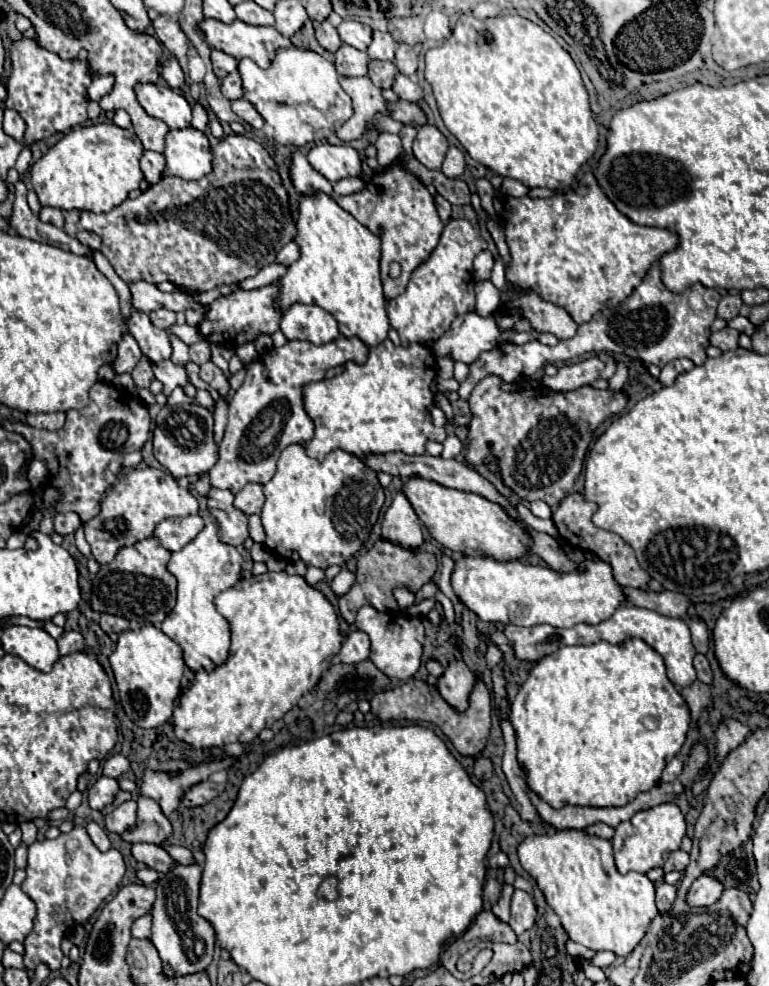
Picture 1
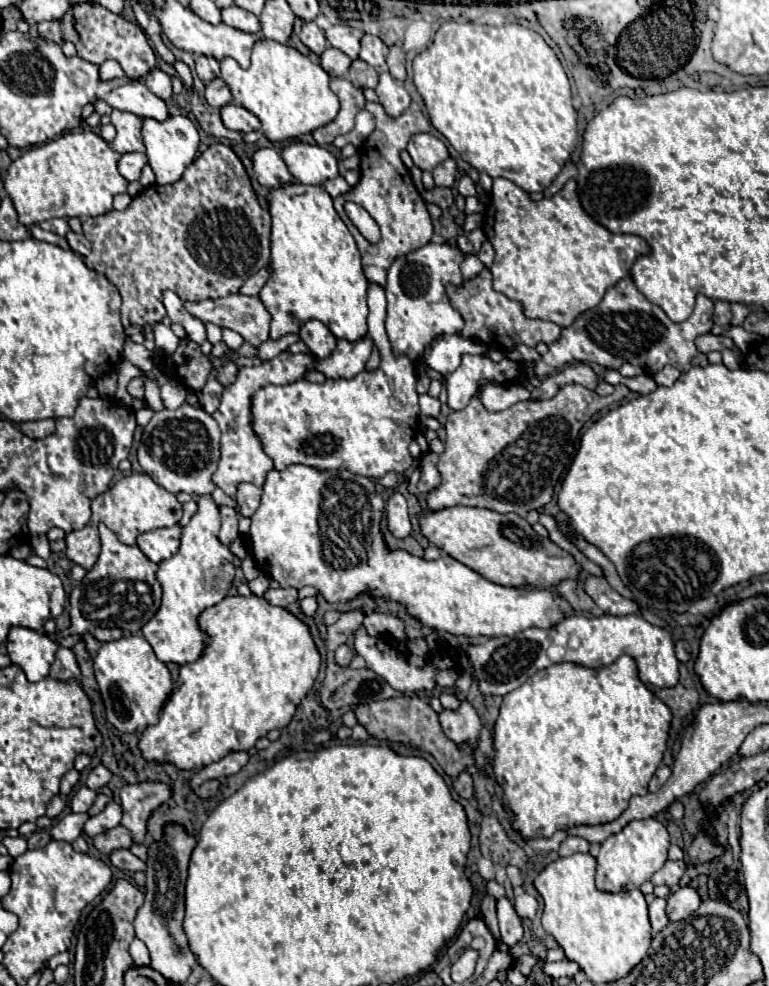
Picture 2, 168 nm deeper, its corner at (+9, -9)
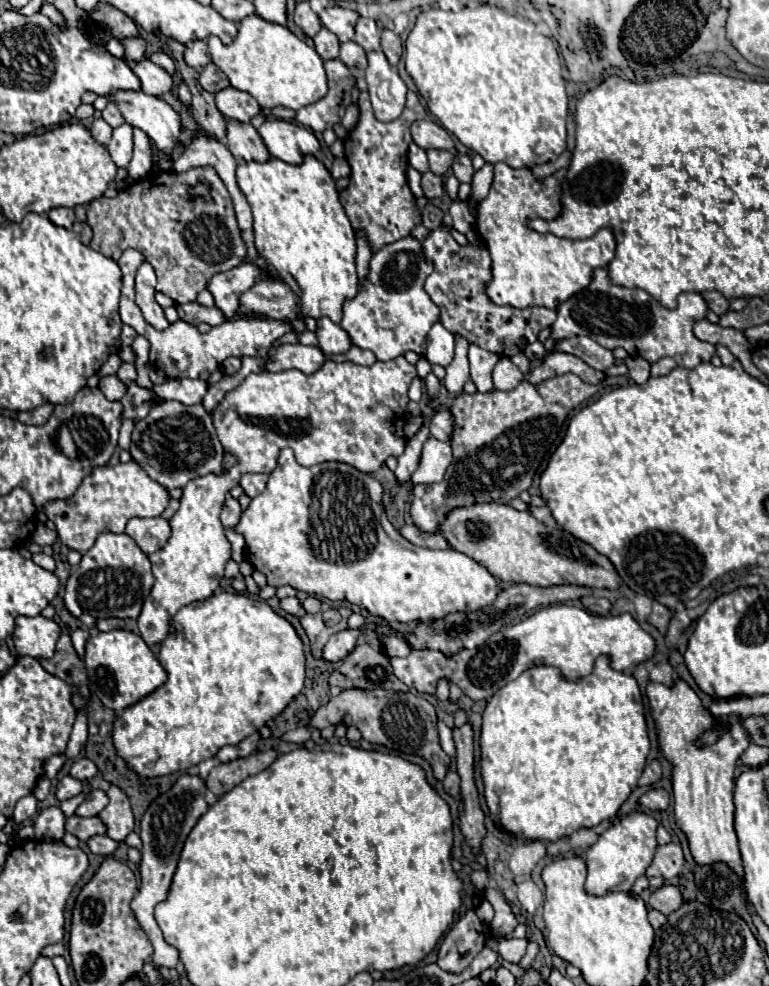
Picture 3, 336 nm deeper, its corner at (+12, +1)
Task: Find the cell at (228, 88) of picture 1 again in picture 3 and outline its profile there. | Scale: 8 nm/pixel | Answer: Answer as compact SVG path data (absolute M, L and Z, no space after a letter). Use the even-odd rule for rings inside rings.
M212 62L202 68L198 82L200 82L200 86L202 86L206 92L212 92L212 94L216 94L216 92L220 92L220 90L224 90L224 88L230 86L226 74L224 74L218 66L214 66Z

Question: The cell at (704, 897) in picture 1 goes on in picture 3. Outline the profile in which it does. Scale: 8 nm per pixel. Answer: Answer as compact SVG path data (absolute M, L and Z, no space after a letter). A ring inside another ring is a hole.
M664 884L662 888L658 888L658 890L652 892L648 904L650 904L654 910L662 912L664 916L668 916L668 914L672 914L672 912L676 912L676 910L680 908L680 904L682 904L682 894L680 894L678 886Z

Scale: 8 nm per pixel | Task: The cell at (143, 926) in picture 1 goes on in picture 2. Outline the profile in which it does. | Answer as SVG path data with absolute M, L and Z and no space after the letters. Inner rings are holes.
M135 938L135 940L131 942L129 954L131 954L131 958L133 958L133 962L135 962L137 966L147 966L147 964L149 964L149 950L147 950L147 946L145 946L139 938Z

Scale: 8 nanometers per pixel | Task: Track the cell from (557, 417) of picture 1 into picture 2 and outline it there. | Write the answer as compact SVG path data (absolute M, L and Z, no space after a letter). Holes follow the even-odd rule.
M569 384L559 390L559 394L551 400L525 400L517 402L507 410L489 412L481 402L481 394L475 394L467 408L459 412L451 412L445 424L447 440L445 452L439 456L439 472L441 472L441 486L431 490L427 496L429 510L441 510L447 506L475 506L487 508L495 512L515 512L519 516L527 516L529 510L539 510L547 502L551 502L555 488L561 482L561 476L569 470L577 448L579 448L579 432L599 410L607 408L609 404L617 404L629 396L629 388L625 384L617 384L615 392L609 396L597 396L593 390Z

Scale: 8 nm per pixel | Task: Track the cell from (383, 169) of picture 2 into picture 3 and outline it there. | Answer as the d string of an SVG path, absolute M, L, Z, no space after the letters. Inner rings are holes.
M360 92L358 98L360 120L344 138L344 152L350 164L350 186L340 192L340 202L354 228L362 228L368 234L372 250L392 244L400 238L410 236L412 228L420 224L420 210L406 182L406 158L408 146L412 142L410 124L424 120L426 108L420 104L418 94L408 92L408 102L404 112L392 122L376 120L368 92Z

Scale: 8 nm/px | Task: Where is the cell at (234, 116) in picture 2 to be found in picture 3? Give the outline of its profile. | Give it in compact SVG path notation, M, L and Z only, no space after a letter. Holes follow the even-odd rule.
M232 86L216 92L216 106L226 118L240 122L250 122L260 112L258 102L248 92L236 90Z

